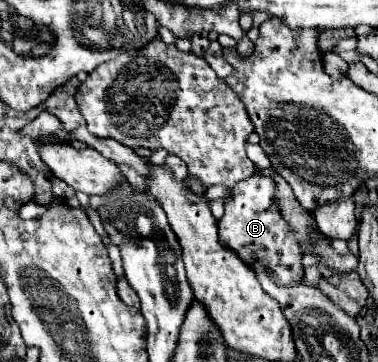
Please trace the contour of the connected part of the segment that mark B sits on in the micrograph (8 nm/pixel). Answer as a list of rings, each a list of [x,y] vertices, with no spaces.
[[[257,174],[247,180],[241,180],[241,184],[235,184],[231,196],[225,198],[225,214],[219,220],[219,236],[221,244],[233,248],[245,264],[261,262],[273,272],[273,278],[279,284],[291,284],[299,282],[303,276],[303,254],[297,244],[303,236],[295,232],[283,218],[279,202],[275,198],[275,190],[277,184],[269,176]]]

